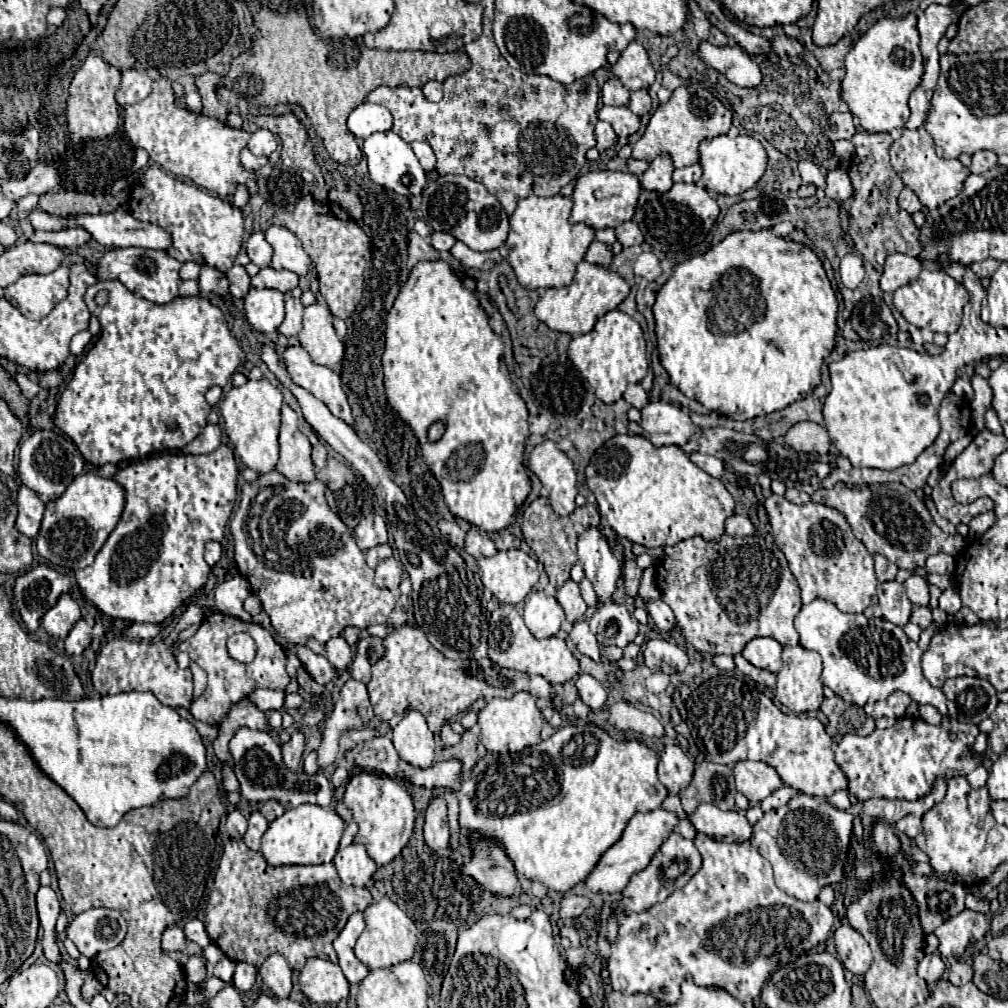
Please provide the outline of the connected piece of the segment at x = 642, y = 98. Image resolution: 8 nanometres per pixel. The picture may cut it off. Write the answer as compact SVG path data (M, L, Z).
M636 90L636 92L632 92L628 108L630 108L634 114L638 114L638 116L648 114L650 108L652 108L652 100L650 100L648 92L646 92L646 90Z

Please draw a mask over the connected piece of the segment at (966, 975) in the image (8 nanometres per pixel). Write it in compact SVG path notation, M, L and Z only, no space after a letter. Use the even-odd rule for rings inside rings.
M950 958L948 960L948 980L954 984L954 986L962 986L962 984L968 984L974 976L974 970L970 964L966 962L960 962L956 958Z

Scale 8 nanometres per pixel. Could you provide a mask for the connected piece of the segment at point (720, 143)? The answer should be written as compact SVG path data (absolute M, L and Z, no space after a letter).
M738 134L734 136L716 136L710 140L700 142L700 164L702 164L702 182L710 194L742 194L750 190L764 174L766 170L766 150L750 134Z

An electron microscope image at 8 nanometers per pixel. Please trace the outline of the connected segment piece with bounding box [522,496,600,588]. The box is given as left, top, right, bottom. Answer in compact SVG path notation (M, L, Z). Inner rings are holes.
M538 496L524 512L524 522L522 522L522 532L524 532L524 540L526 544L534 550L534 554L538 556L538 560L544 564L546 574L550 578L550 584L554 584L556 588L560 588L568 578L570 578L570 568L576 564L576 540L580 537L588 527L598 527L600 515L597 507L586 503L581 507L577 507L571 516L558 516L548 498ZM532 514L538 516L538 522L532 522Z

